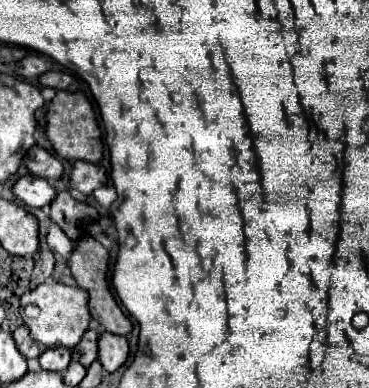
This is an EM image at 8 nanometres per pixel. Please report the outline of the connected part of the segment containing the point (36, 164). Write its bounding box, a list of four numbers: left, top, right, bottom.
[24,146,64,180]

